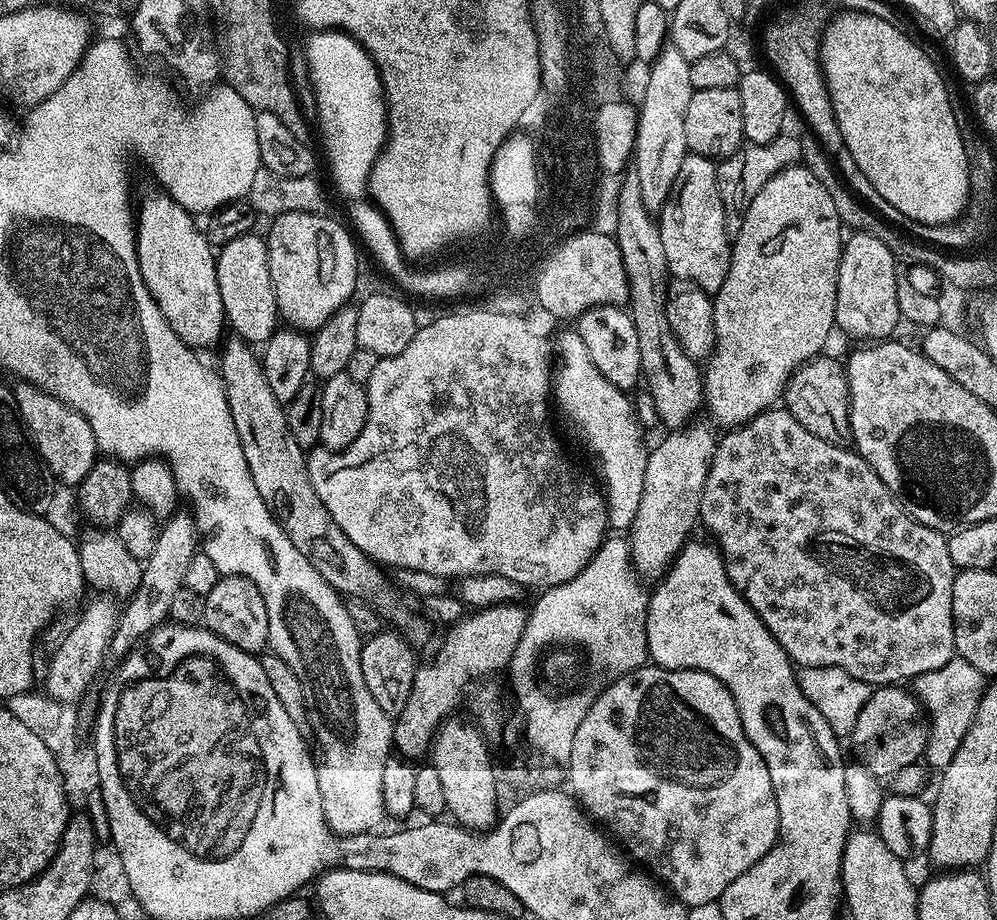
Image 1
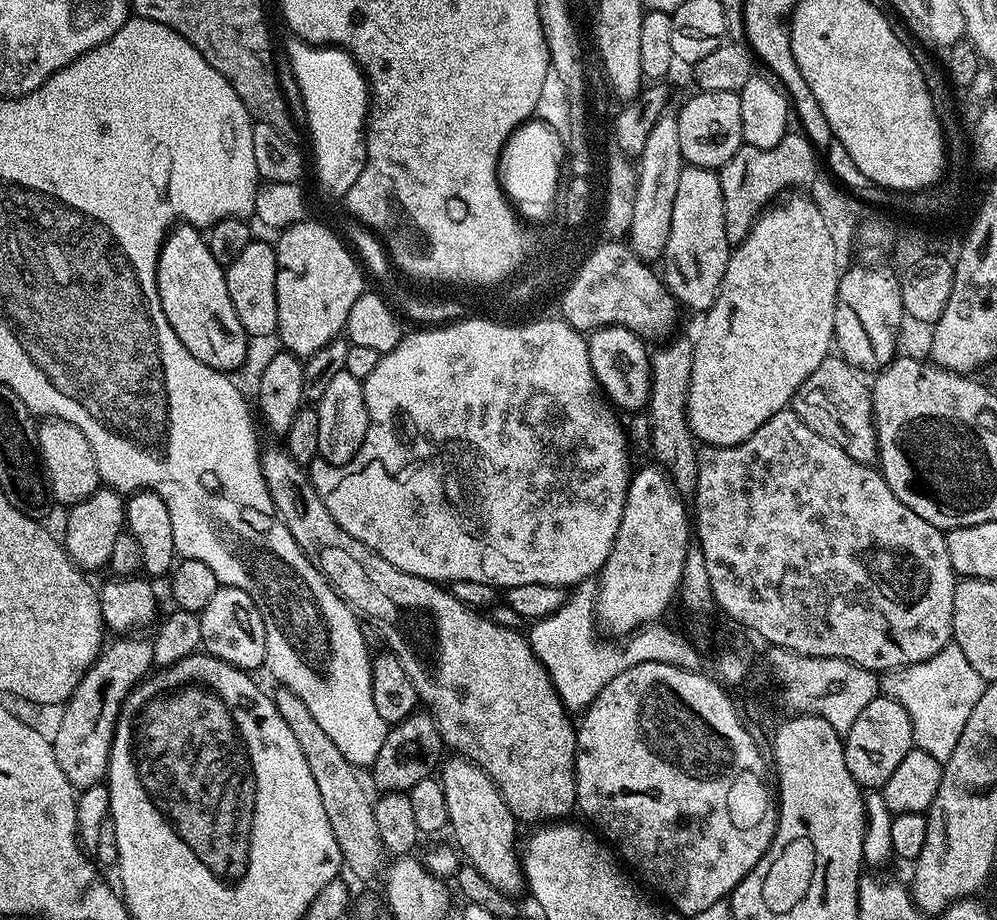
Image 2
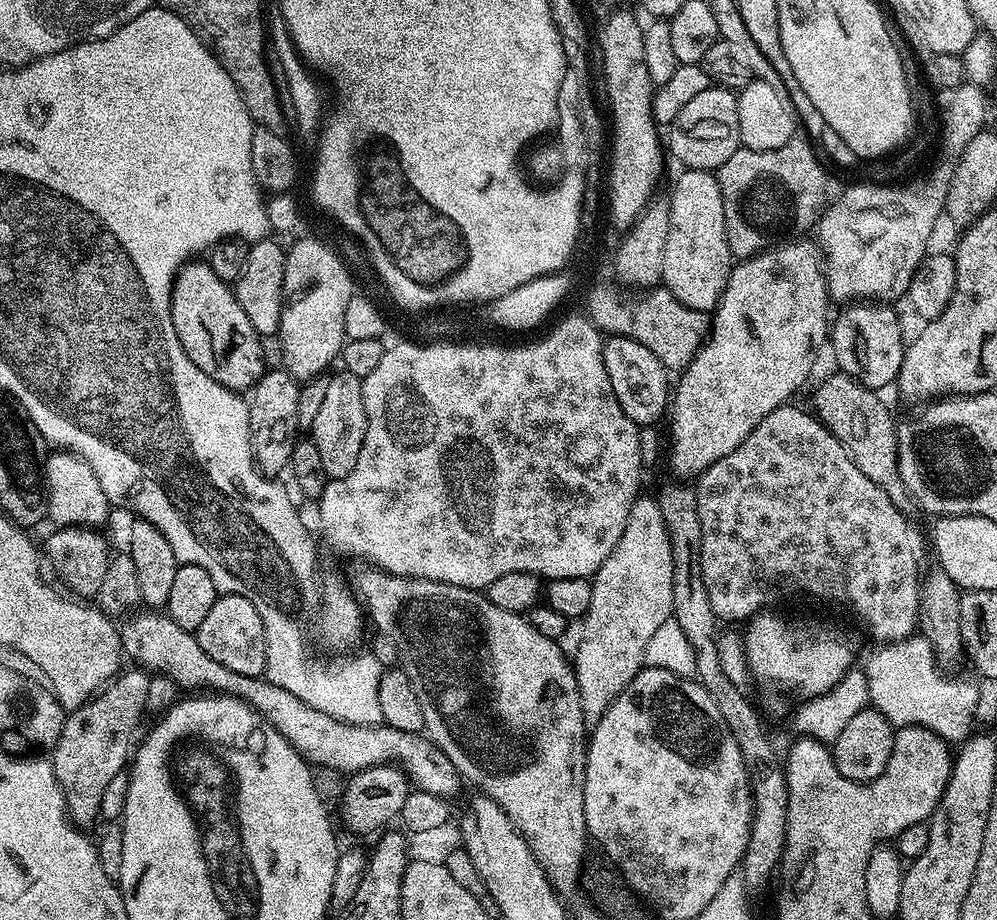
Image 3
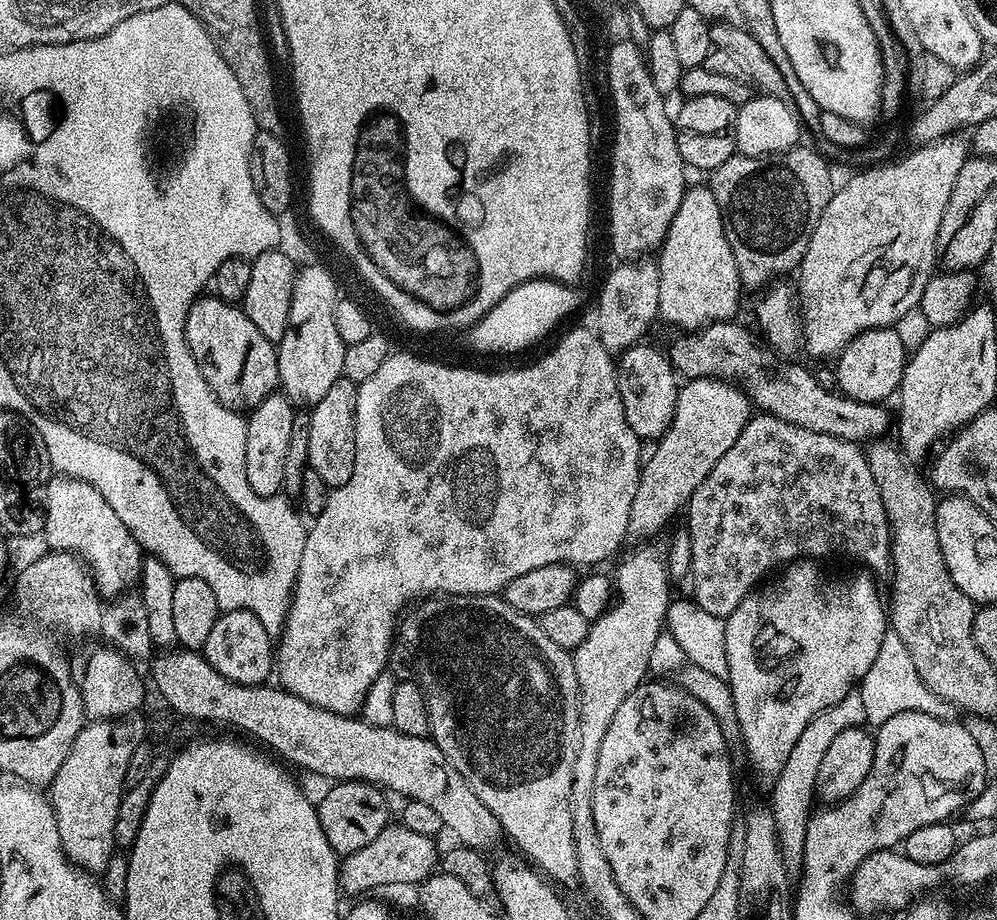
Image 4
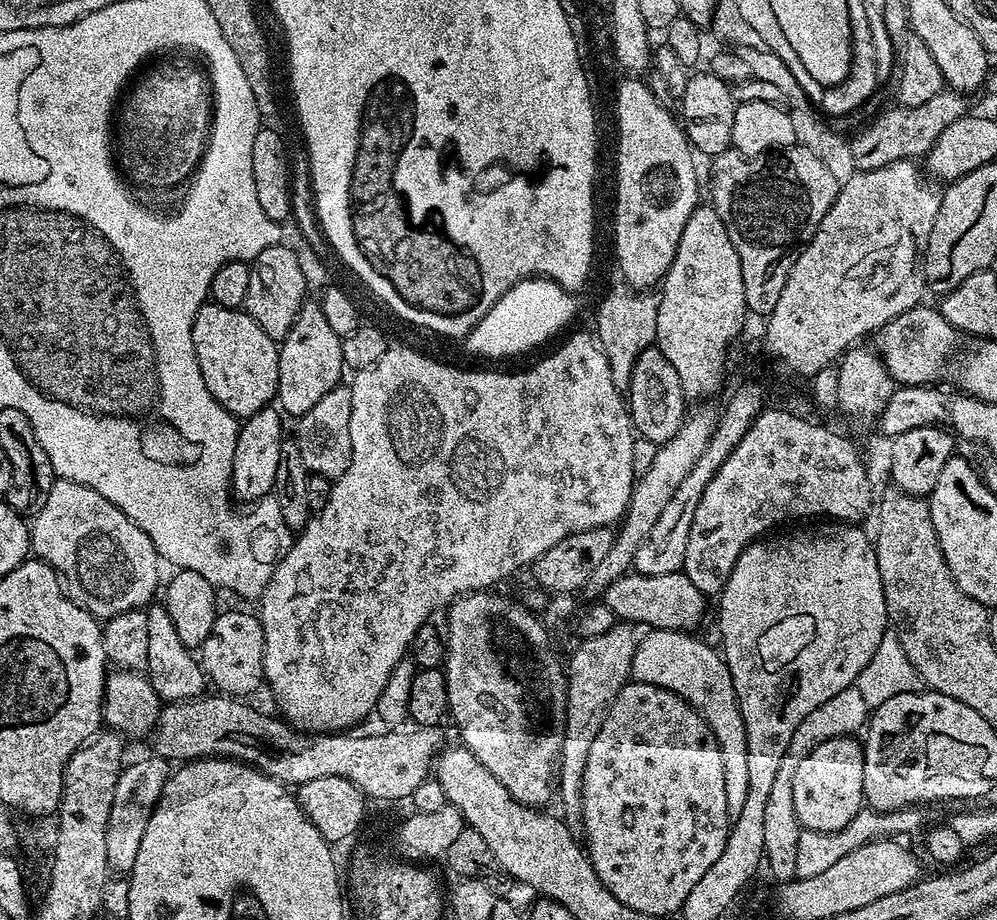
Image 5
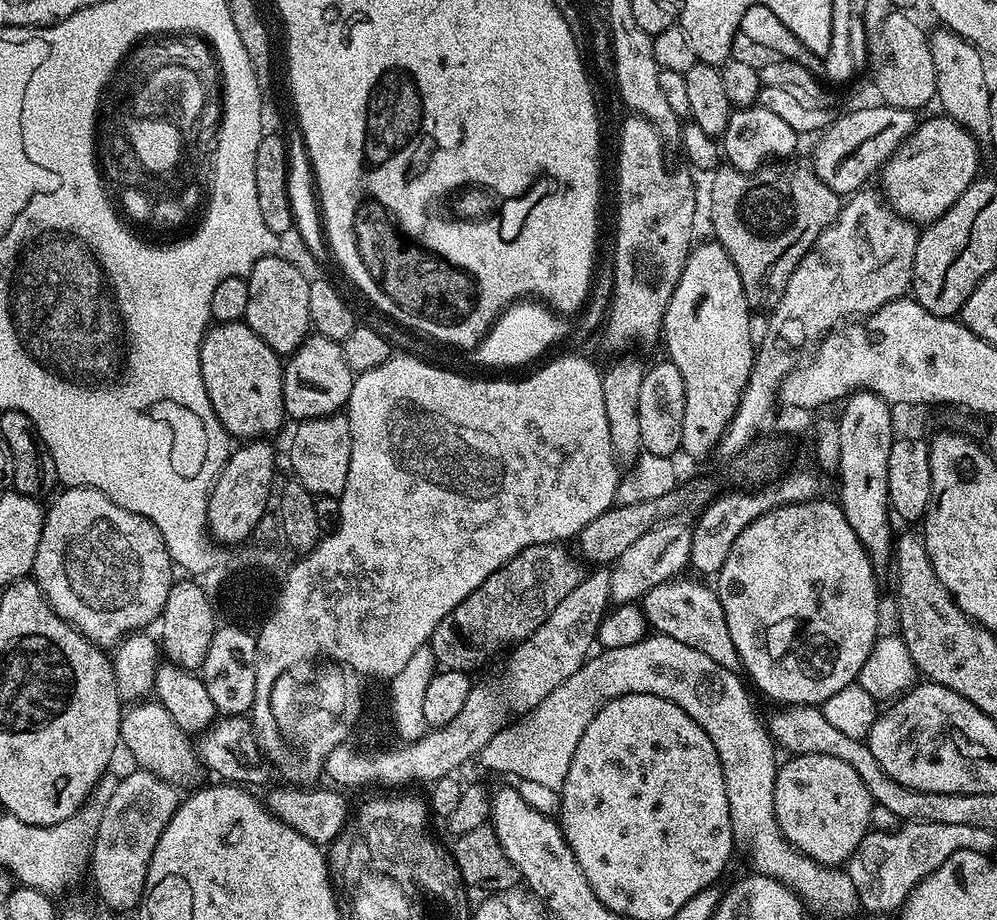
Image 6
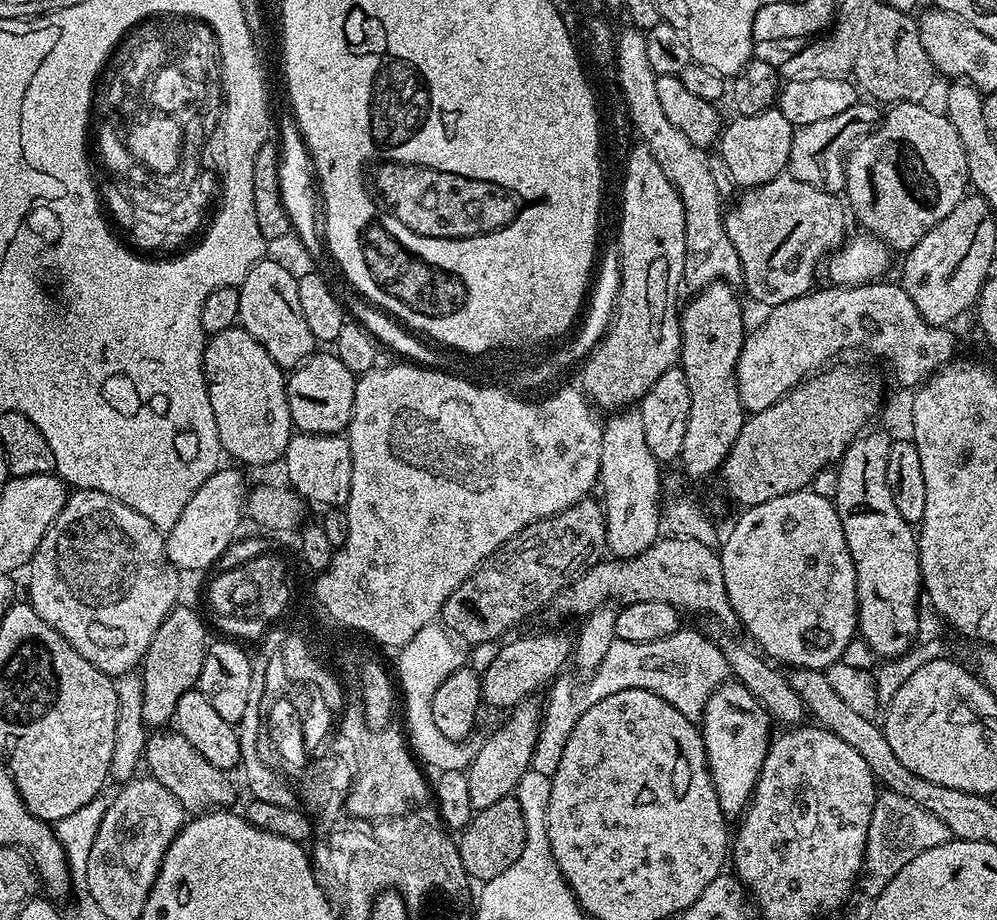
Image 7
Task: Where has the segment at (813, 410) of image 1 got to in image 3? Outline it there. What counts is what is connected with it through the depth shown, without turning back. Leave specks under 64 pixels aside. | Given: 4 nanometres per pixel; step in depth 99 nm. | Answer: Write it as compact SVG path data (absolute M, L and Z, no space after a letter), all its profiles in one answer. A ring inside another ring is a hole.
M836 370L833 376L828 376L816 388L812 396L811 407L814 415L824 427L842 442L844 449L850 454L850 458L894 502L894 506L905 510L913 507L914 501L908 495L906 486L902 482L902 474L898 474L898 450L896 449L897 421L892 421L886 405L880 401L879 391L862 386L853 376Z

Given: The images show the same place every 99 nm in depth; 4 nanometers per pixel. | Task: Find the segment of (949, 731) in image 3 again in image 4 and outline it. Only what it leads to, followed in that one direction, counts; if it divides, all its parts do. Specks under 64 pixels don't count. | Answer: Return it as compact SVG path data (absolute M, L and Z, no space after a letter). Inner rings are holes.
M891 630L882 638L882 646L878 646L874 666L870 666L870 670L866 670L864 677L858 681L858 691L865 721L872 726L884 724L899 712L926 712L942 717L947 717L950 712L948 701L934 694L934 690L922 682L918 670L914 670L914 658L910 658L910 650L906 650L906 642L902 642L902 638Z

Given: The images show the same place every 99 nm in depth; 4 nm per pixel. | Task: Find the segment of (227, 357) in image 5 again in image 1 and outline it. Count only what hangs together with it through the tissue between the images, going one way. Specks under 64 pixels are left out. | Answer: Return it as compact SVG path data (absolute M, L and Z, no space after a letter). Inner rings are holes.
M155 191L141 204L139 201L134 216L142 282L146 282L150 298L154 298L162 318L182 343L193 350L212 348L216 343L217 347L225 335L226 321L216 277L216 252L201 225L196 225L197 217L174 202L167 192Z

